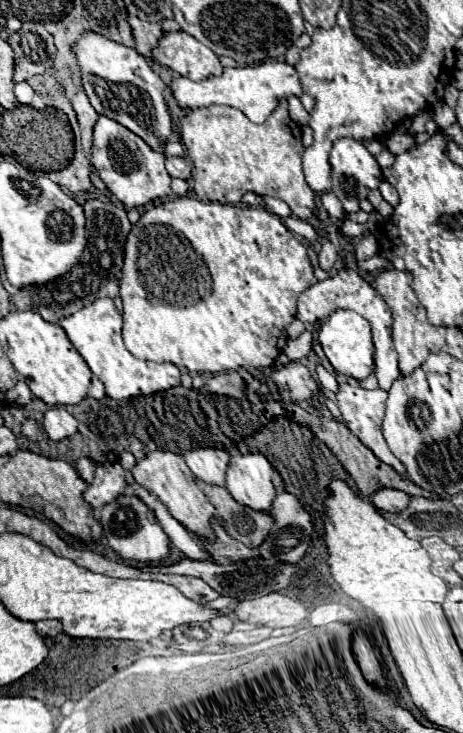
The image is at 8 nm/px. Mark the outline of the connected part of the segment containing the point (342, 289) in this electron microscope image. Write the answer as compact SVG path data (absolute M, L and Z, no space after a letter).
M345 266L345 268L337 270L333 276L319 280L317 284L303 290L299 296L299 302L297 302L297 318L301 322L313 324L317 320L325 320L327 316L331 316L335 310L341 310L341 308L349 308L349 310L361 314L371 324L373 344L375 344L375 374L377 374L379 386L383 390L389 390L393 380L397 380L401 374L397 368L397 352L395 352L393 340L391 340L391 324L393 324L391 310L387 308L387 304L379 296L379 292L375 288L371 288L371 284L367 280L363 280L357 270Z

